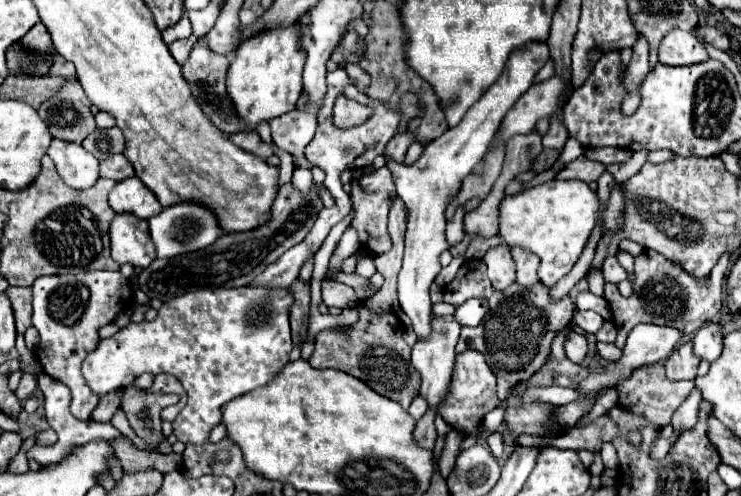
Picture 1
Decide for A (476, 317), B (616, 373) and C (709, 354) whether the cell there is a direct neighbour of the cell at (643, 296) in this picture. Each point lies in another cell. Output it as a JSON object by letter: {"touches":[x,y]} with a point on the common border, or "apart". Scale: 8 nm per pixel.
{"A":"apart","B":{"touches":[655,324]},"C":{"touches":[702,326]}}

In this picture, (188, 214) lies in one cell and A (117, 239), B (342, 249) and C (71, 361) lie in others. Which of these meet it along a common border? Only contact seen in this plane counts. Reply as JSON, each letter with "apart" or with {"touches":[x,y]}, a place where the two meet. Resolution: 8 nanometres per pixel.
{"A":{"touches":[151,239]},"B":"apart","C":"apart"}

